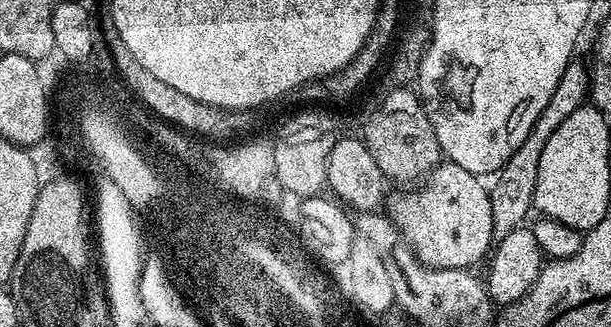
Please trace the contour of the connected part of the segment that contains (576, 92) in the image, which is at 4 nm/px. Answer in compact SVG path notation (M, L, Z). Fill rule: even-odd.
M578 58L571 59L570 64L560 74L560 82L556 82L556 90L552 90L552 98L548 98L548 106L544 106L540 118L536 118L536 126L528 130L528 138L520 145L520 150L508 158L508 162L496 173L498 180L489 185L490 201L492 202L492 230L493 239L499 241L504 239L512 230L523 227L526 215L531 215L534 203L534 191L536 190L536 178L538 177L538 163L544 145L548 138L552 138L552 130L557 128L568 119L576 110L587 103L590 95L590 70L585 63L581 64Z

